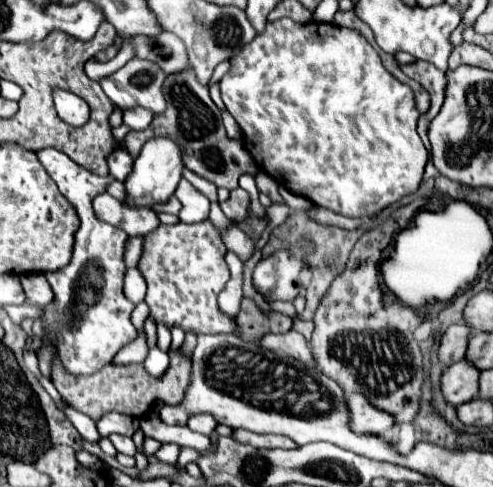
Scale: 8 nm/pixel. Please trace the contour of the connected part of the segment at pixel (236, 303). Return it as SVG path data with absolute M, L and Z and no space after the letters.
M234 253L226 255L226 263L230 267L230 283L226 283L224 291L218 295L218 305L224 314L235 317L240 310L242 297L244 297L244 293L242 293L244 265Z

